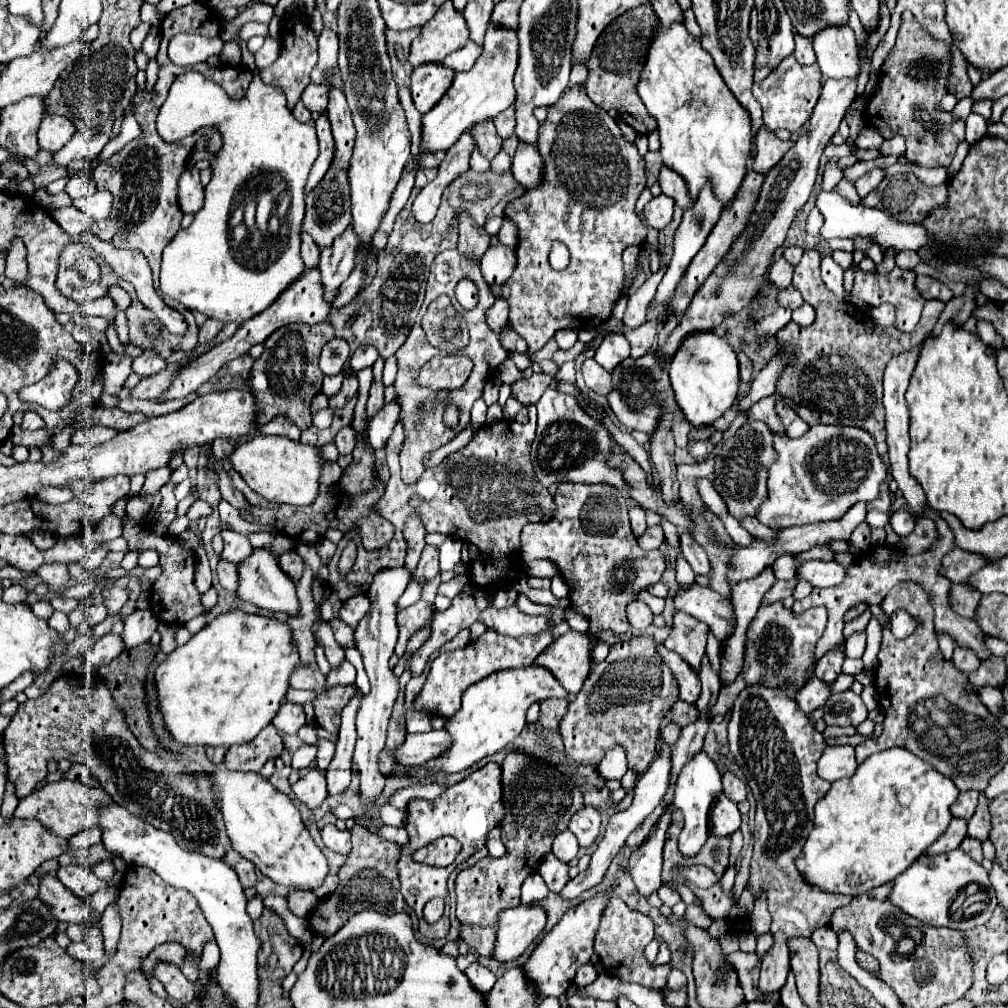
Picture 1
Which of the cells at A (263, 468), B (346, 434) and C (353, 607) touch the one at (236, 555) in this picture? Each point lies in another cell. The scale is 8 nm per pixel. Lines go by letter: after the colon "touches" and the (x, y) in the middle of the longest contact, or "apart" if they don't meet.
A: apart
B: apart
C: apart

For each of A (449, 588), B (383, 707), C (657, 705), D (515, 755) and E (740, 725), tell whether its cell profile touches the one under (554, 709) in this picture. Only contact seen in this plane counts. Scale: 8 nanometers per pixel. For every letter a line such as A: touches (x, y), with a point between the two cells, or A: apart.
A: apart
B: apart
C: touches (563, 715)
D: apart
E: apart

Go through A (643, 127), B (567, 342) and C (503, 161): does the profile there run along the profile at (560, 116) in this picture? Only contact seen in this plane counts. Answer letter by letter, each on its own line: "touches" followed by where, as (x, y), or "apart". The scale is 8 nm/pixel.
A: touches (593, 103)
B: touches (565, 327)
C: apart

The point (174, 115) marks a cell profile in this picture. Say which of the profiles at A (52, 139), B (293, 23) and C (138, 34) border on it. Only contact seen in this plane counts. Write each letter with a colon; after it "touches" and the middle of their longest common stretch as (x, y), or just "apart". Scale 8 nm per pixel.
A: apart
B: touches (280, 89)
C: apart

